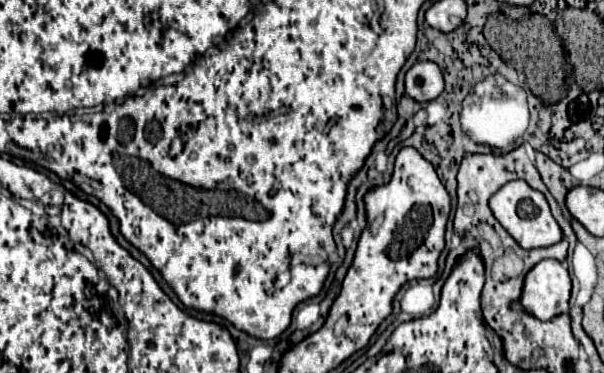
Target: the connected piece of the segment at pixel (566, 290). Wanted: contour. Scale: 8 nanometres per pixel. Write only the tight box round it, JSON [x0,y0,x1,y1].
[518,259,570,321]

